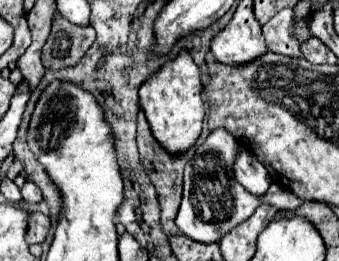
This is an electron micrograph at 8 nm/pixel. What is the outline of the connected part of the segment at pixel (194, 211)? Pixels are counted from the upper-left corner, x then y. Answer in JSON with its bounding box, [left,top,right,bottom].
[176,128,306,244]

